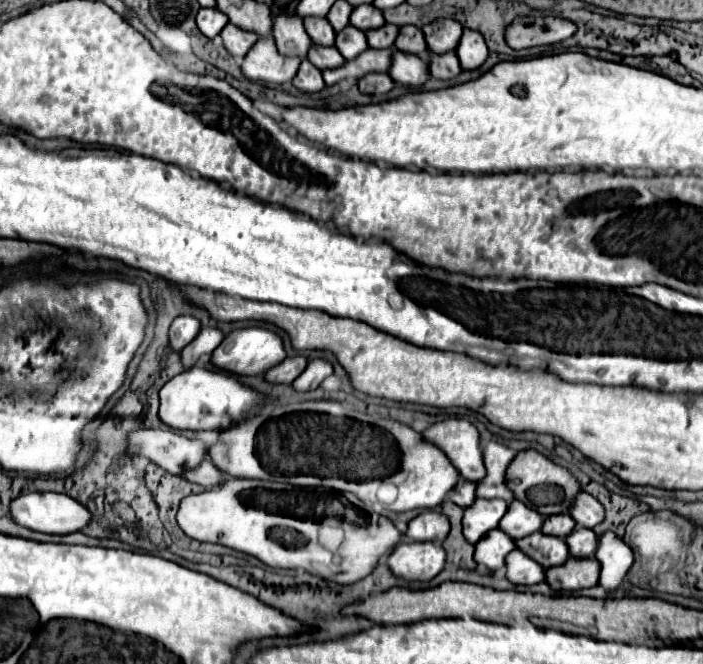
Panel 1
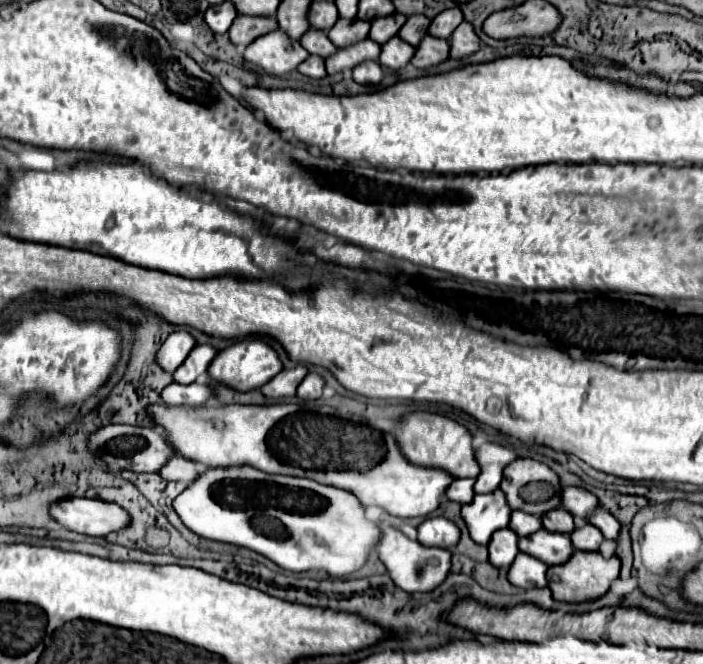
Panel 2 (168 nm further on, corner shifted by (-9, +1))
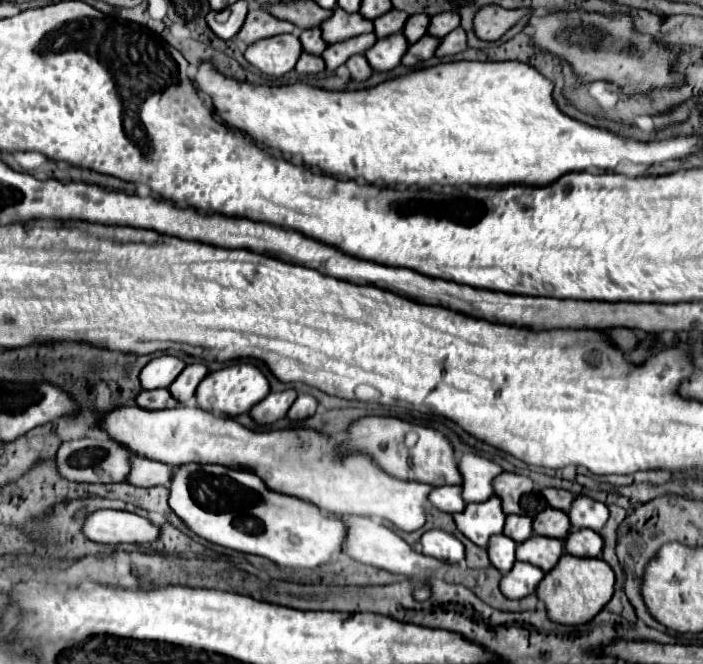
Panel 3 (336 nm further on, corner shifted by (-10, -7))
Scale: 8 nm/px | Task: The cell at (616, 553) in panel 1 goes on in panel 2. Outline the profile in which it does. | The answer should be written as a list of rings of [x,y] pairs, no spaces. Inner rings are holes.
[[[596,506],[596,510],[588,518],[588,522],[594,524],[604,534],[604,538],[608,538],[608,540],[616,540],[618,538],[620,522],[608,510],[604,510],[602,506]]]

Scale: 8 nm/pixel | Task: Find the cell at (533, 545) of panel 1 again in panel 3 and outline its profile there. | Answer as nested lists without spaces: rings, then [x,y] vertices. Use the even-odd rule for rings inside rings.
[[[533,534],[523,544],[517,544],[517,560],[539,566],[543,572],[555,568],[561,556],[563,556],[563,542],[555,538]]]

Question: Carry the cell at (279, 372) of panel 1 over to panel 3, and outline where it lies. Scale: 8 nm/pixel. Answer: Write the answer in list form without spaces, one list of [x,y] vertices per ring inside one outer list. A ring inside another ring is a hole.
[[[287,388],[283,392],[271,392],[267,398],[263,398],[259,404],[251,408],[251,416],[259,424],[271,424],[287,414],[295,398],[297,398],[295,388]]]

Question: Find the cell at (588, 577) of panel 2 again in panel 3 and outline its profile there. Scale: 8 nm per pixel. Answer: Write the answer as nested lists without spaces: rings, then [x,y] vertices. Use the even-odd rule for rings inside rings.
[[[563,554],[559,564],[545,574],[537,586],[537,596],[545,602],[549,618],[559,624],[587,624],[593,620],[615,592],[615,572],[601,558],[577,558]]]

